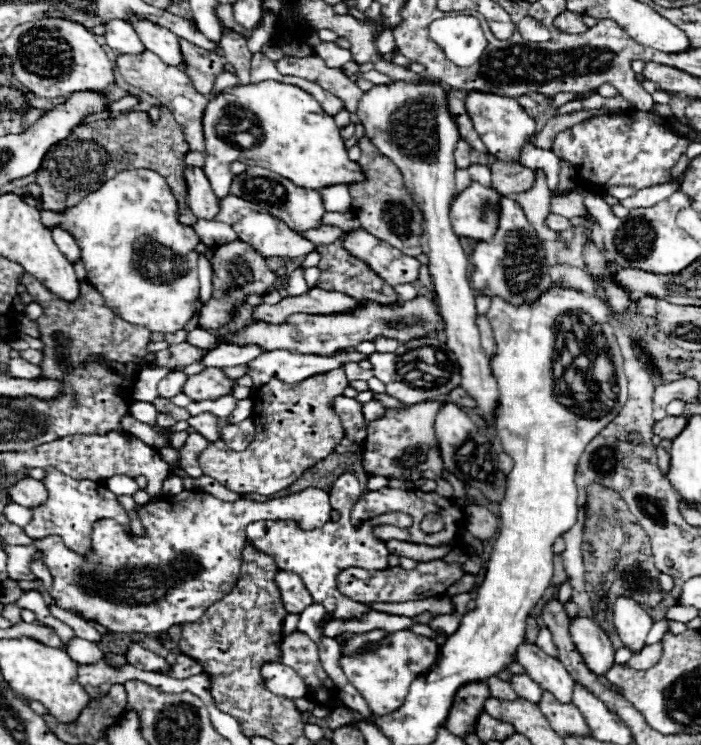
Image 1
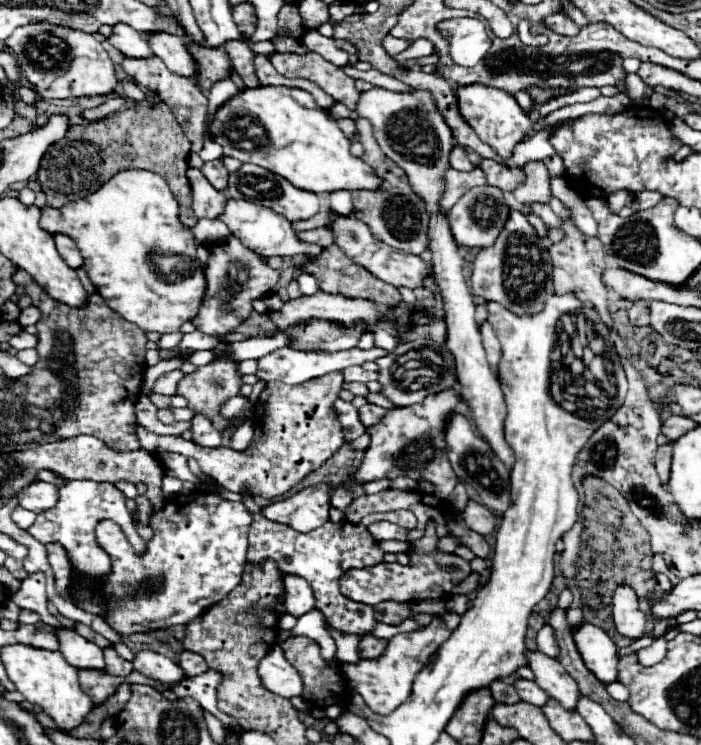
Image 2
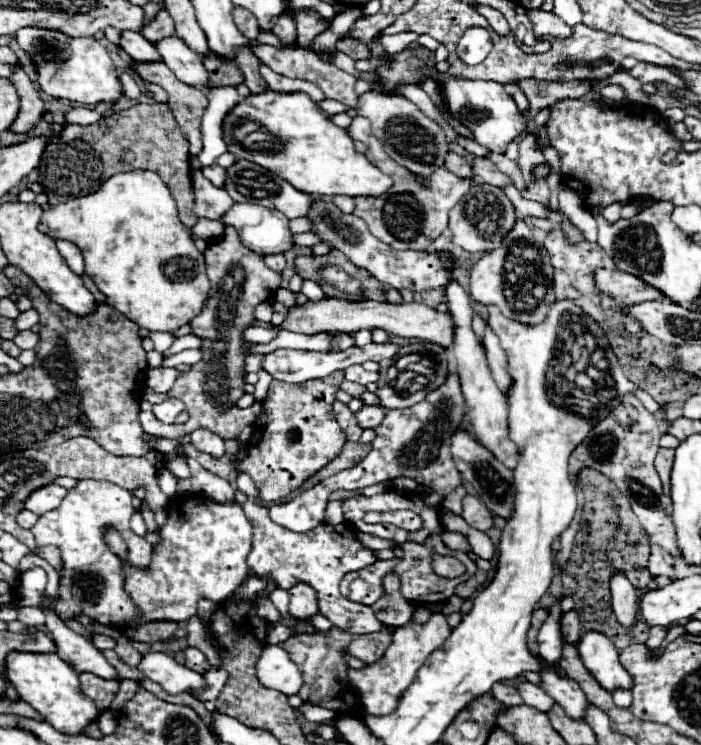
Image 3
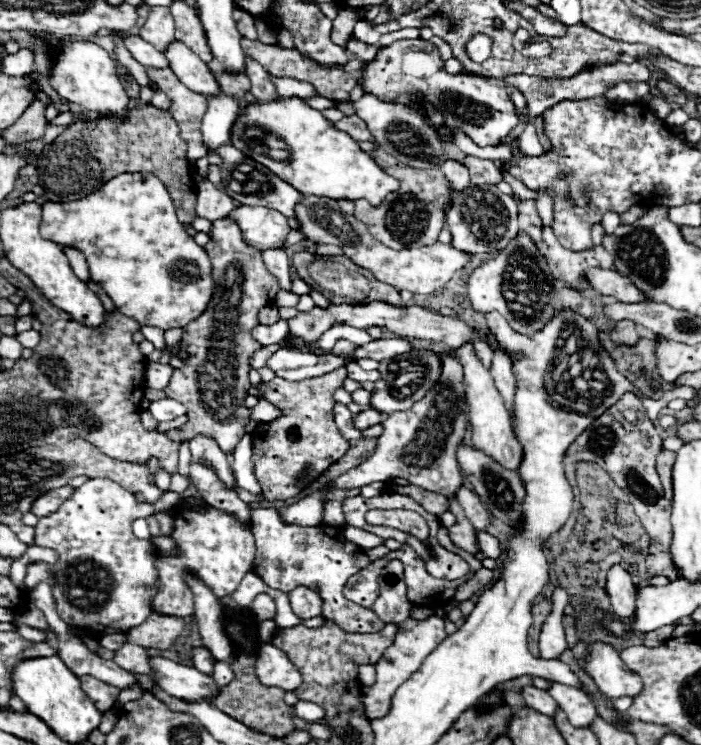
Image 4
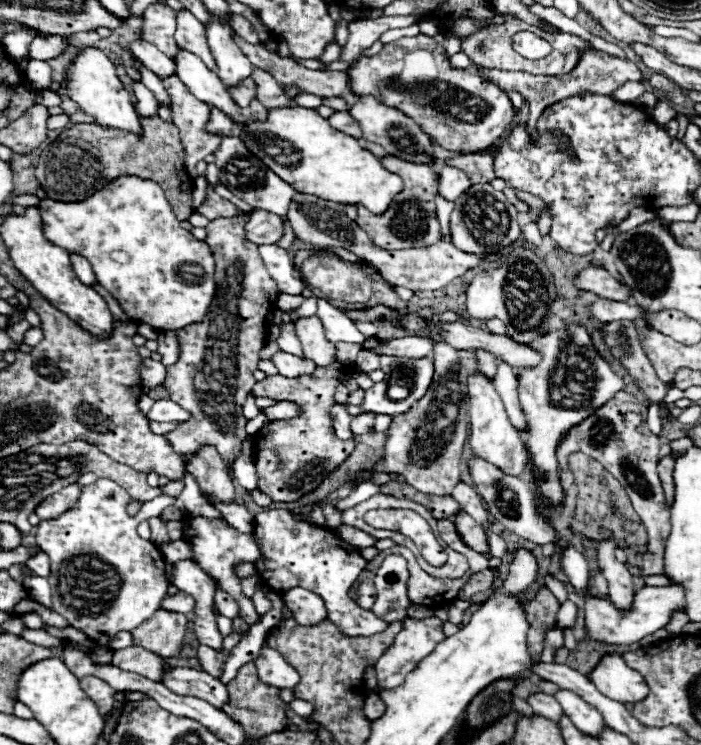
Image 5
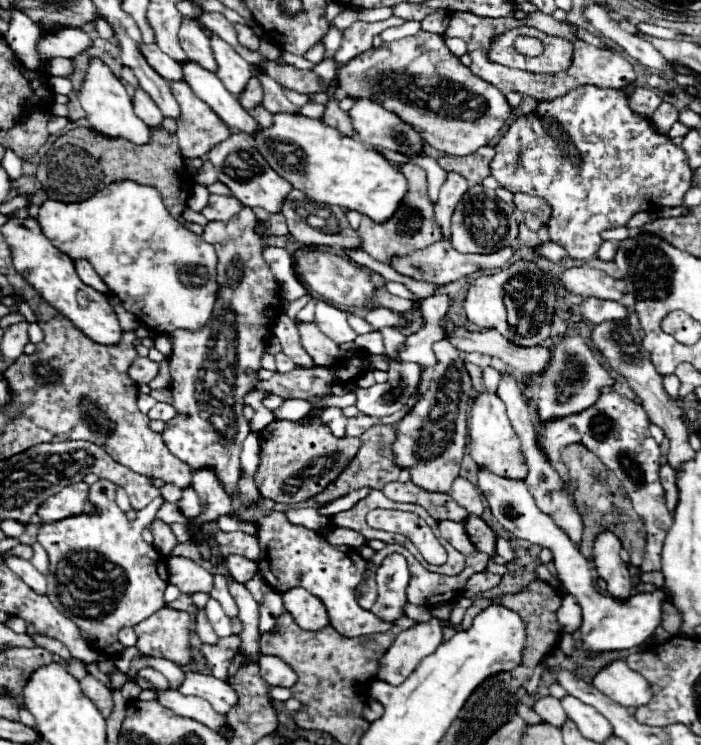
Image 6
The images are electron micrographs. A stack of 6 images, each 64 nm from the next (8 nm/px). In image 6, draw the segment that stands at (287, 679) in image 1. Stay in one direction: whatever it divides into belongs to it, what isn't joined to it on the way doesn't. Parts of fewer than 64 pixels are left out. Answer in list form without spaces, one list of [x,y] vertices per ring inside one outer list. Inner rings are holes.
[[[262,656],[260,660],[260,676],[270,684],[270,686],[280,686],[280,688],[290,688],[298,682],[296,672],[276,656]]]

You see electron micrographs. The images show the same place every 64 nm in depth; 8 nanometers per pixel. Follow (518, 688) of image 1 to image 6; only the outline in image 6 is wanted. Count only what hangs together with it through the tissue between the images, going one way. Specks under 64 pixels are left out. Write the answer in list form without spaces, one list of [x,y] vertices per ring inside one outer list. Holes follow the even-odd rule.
[[[544,696],[544,698],[540,698],[540,700],[536,702],[536,706],[534,706],[534,712],[536,712],[544,722],[554,724],[556,728],[562,728],[564,722],[568,720],[568,718],[566,718],[566,712],[564,712],[564,708],[562,708],[562,704],[560,704],[560,700],[554,698],[554,696]]]

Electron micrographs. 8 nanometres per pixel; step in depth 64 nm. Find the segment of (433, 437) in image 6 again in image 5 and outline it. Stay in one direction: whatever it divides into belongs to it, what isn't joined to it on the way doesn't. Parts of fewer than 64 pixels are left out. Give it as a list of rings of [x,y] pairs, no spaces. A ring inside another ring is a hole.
[[[440,342],[434,346],[434,376],[432,384],[422,396],[422,400],[414,402],[412,408],[404,414],[394,416],[390,426],[390,436],[384,446],[384,456],[376,464],[378,472],[386,474],[402,474],[408,484],[412,484],[416,490],[424,494],[442,494],[450,496],[452,488],[460,482],[460,458],[462,458],[462,446],[468,440],[468,368],[464,368],[458,360],[458,350],[450,348],[450,344]]]

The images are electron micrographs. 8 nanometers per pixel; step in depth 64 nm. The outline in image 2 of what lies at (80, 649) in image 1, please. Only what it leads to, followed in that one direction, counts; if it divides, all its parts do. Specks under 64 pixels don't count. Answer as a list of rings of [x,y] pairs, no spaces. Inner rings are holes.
[[[56,630],[60,652],[66,658],[68,664],[74,664],[80,668],[98,668],[100,672],[106,672],[106,662],[102,656],[102,648],[98,648],[94,642],[82,638],[80,634],[72,630]]]

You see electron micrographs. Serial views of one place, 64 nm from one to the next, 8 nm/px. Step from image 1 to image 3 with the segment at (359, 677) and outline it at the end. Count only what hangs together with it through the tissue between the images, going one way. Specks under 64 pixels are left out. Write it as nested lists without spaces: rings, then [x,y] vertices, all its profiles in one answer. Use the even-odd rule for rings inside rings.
[[[432,614],[432,618],[424,624],[408,622],[394,632],[392,644],[384,652],[382,660],[368,664],[364,670],[350,670],[350,684],[358,690],[364,710],[370,716],[386,716],[386,714],[394,712],[398,696],[414,680],[418,668],[426,662],[426,658],[444,644],[444,640],[450,636],[450,632],[452,630],[450,630],[444,614]]]

